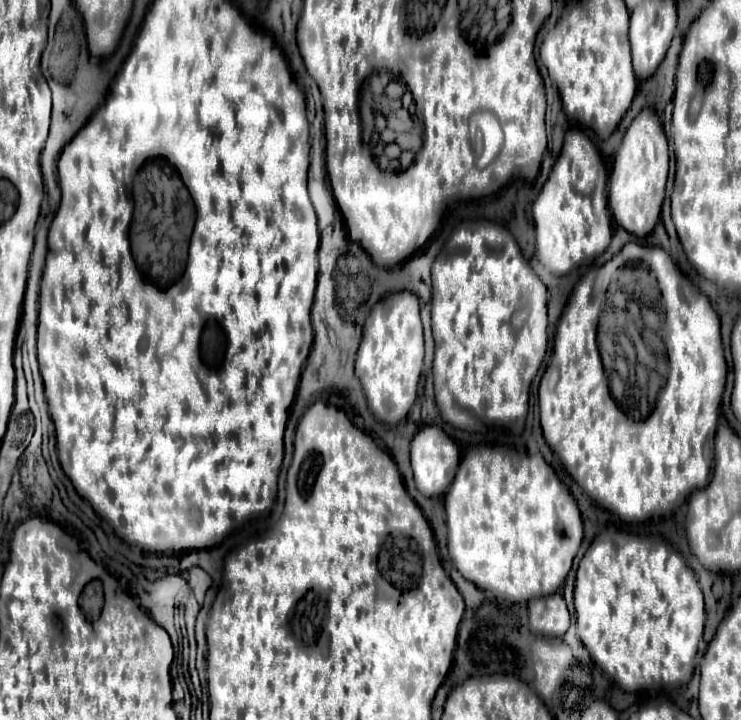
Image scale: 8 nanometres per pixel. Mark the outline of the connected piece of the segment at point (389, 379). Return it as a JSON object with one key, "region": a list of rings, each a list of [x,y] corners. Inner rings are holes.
{"region":[[[402,290],[396,294],[384,296],[368,314],[362,330],[362,342],[358,348],[356,358],[356,374],[362,380],[362,388],[368,400],[368,408],[374,412],[374,416],[384,424],[398,424],[406,418],[408,410],[412,408],[416,396],[418,396],[418,382],[422,376],[422,364],[424,364],[424,336],[422,336],[422,324],[420,324],[420,306],[416,294]]]}

